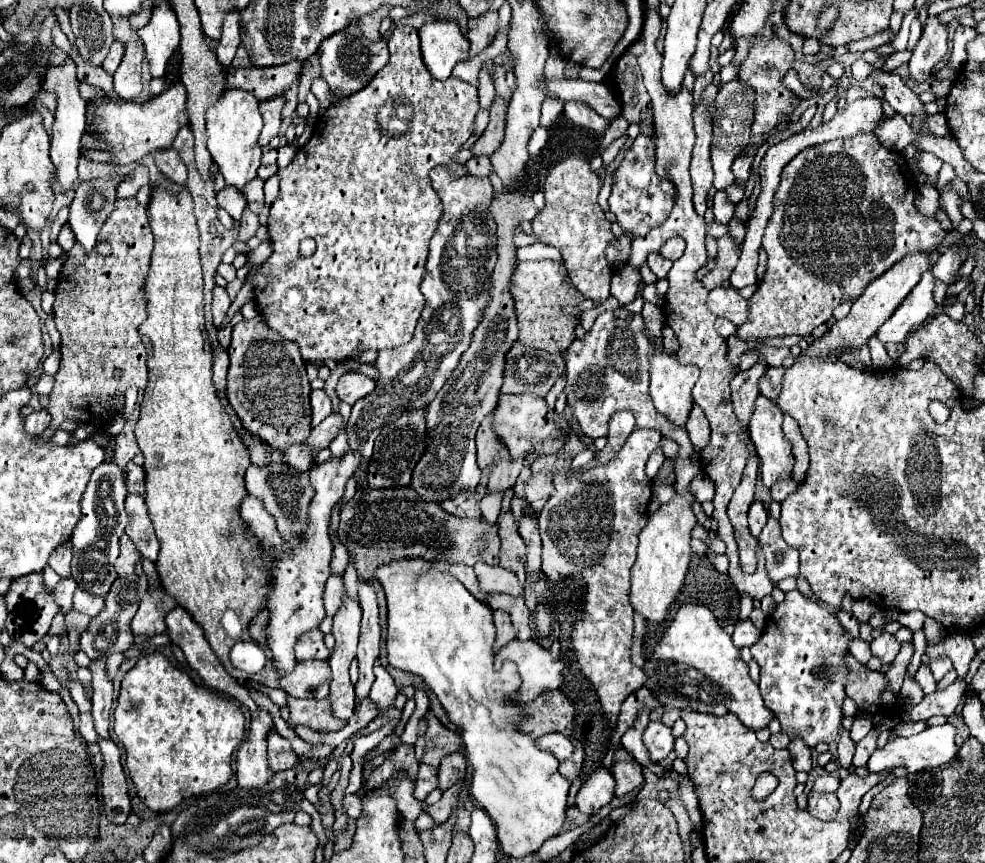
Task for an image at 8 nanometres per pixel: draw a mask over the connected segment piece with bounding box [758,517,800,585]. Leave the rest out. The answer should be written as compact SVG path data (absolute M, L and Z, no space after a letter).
M770 517L766 527L762 529L762 535L758 537L764 555L766 555L766 569L776 585L776 581L784 577L798 577L799 572L799 553L794 547L788 547L782 539L782 529L780 523Z

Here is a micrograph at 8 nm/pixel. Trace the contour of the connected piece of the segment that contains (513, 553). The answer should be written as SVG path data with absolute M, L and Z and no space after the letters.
M500 511L498 523L500 523L500 539L502 539L502 547L500 547L500 555L498 555L500 565L506 569L512 569L522 583L524 581L524 561L526 561L524 541L514 527L514 519L512 519L510 511L508 513Z

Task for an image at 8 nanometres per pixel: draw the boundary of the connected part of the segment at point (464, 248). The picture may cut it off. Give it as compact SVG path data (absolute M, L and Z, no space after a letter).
M442 165L432 169L430 177L432 187L444 203L444 215L430 241L426 275L420 287L426 297L426 307L418 319L412 341L396 349L378 351L372 363L378 369L376 389L352 405L346 437L350 449L360 453L360 471L366 471L374 439L384 425L396 421L402 413L426 407L436 397L460 363L462 353L468 349L472 331L480 325L490 301L492 271L496 265L496 225L488 213L492 183L488 177L452 177Z

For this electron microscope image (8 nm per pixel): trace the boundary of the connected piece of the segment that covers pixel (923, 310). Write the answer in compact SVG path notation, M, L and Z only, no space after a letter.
M926 271L920 279L920 283L908 293L906 301L900 303L900 309L892 313L892 317L880 325L876 331L876 339L886 345L886 343L904 343L908 335L918 329L928 317L934 315L936 303L932 299L932 287L934 287L934 277L930 271Z

